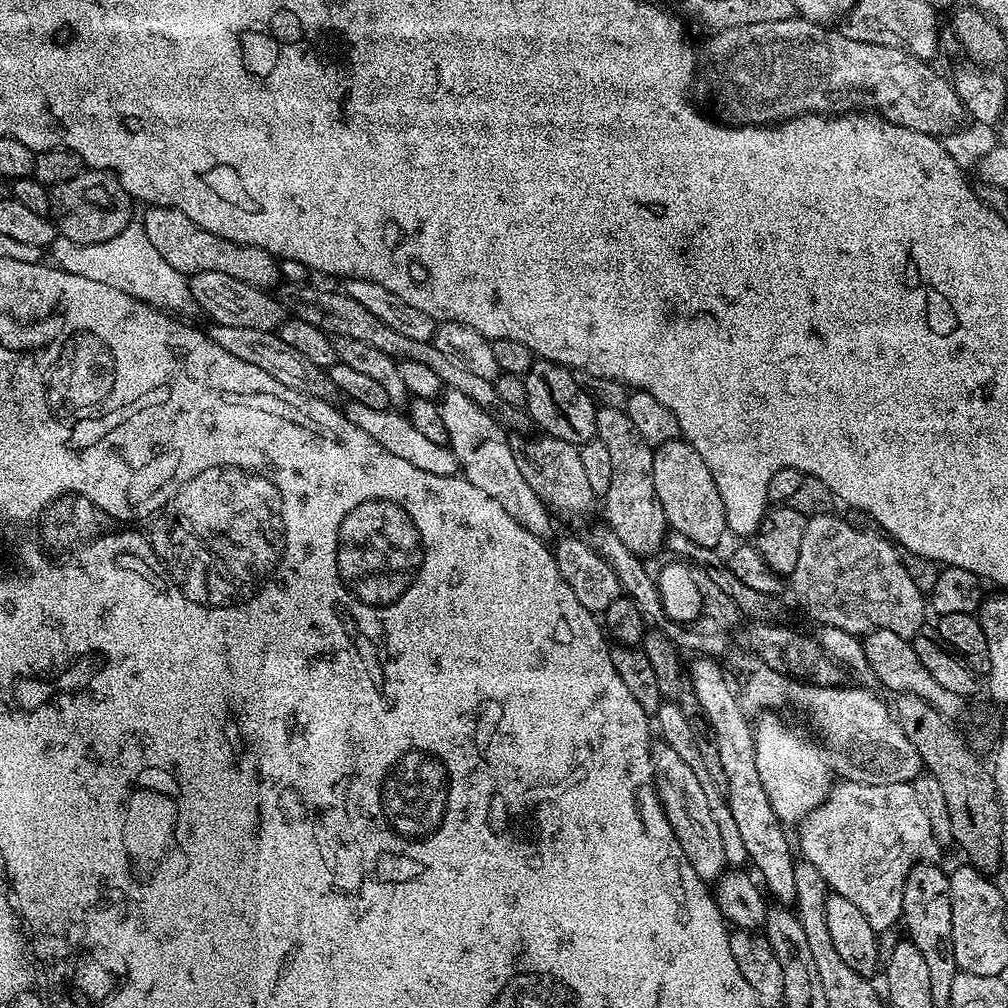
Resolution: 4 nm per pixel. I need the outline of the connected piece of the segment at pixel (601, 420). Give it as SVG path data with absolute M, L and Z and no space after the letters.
M601 408L596 410L596 434L600 441L610 446L610 490L602 497L604 504L604 516L608 527L622 538L626 550L630 550L635 556L648 558L651 552L663 549L666 544L666 533L669 531L668 519L664 516L662 506L658 502L658 494L654 490L654 462L652 461L653 445L646 443L642 434L634 427L634 422L625 414L623 408Z

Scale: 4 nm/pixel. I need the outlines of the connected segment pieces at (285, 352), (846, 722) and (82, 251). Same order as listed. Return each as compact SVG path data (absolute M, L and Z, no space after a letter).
M212 324L207 334L226 354L234 354L234 358L242 358L242 362L250 362L250 366L258 366L258 370L266 370L270 378L282 382L282 386L290 386L290 390L298 390L307 396L329 402L337 399L338 393L334 382L328 377L325 369L314 366L303 354L298 354L291 346L286 346L276 332L263 332L262 330L246 330L238 326L222 326Z
M756 658L752 662L753 664L738 669L736 676L734 672L734 684L738 689L740 707L744 709L745 713L760 714L771 709L768 708L771 704L784 704L787 700L792 704L801 704L808 711L809 718L816 723L816 728L820 731L819 739L822 741L822 747L828 754L828 762L832 765L833 773L841 781L849 780L863 784L907 784L921 775L922 765L918 750L914 750L910 738L906 738L893 709L889 705L887 708L878 697L862 688L824 687L803 683L772 669L762 660Z
M143 223L128 224L122 234L106 242L93 244L75 244L70 242L70 238L57 235L50 246L51 252L51 263L66 274L78 274L78 278L90 278L94 282L106 282L106 286L114 286L114 290L122 290L169 314L193 311L189 277L174 270L174 266L170 266L170 262L166 262L166 258L162 258L154 246L150 246L150 238L146 238Z

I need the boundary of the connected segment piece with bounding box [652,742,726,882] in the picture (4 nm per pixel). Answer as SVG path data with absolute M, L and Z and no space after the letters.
M663 742L657 743L652 750L652 761L656 771L656 793L666 818L690 862L694 874L706 882L715 882L726 871L726 853L722 847L722 838L718 835L718 826L714 822L714 813L710 811L710 801L698 783L694 770L682 762L681 756Z

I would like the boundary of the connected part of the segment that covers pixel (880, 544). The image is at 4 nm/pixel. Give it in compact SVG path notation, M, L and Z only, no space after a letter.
M833 514L809 519L802 534L802 550L798 550L798 566L794 566L790 577L790 588L796 591L801 606L817 620L817 625L829 624L858 637L863 637L876 628L889 628L894 630L894 634L911 640L926 624L925 593L920 592L918 586L914 586L910 574L906 574L901 553L891 539L883 535L875 536L864 528L855 528L854 525L839 520L840 518Z

